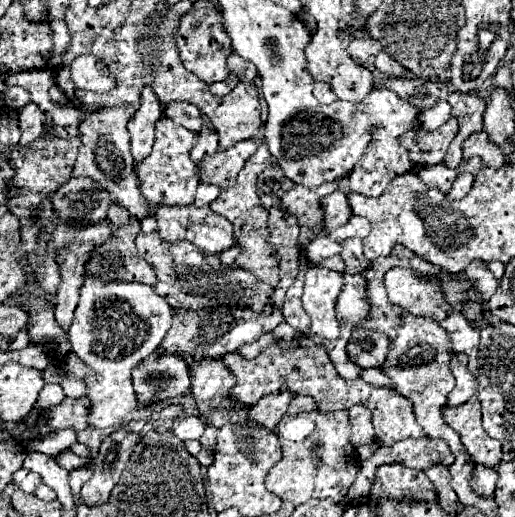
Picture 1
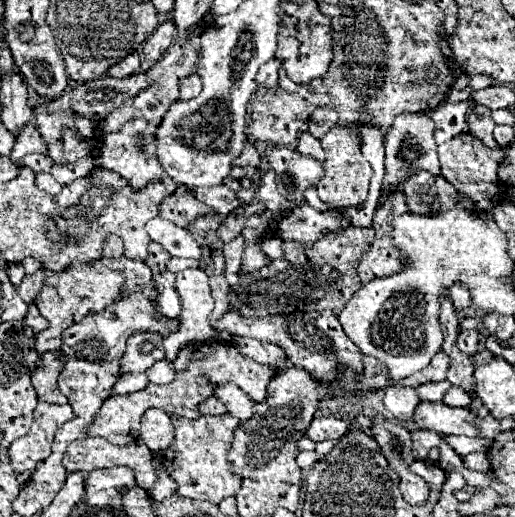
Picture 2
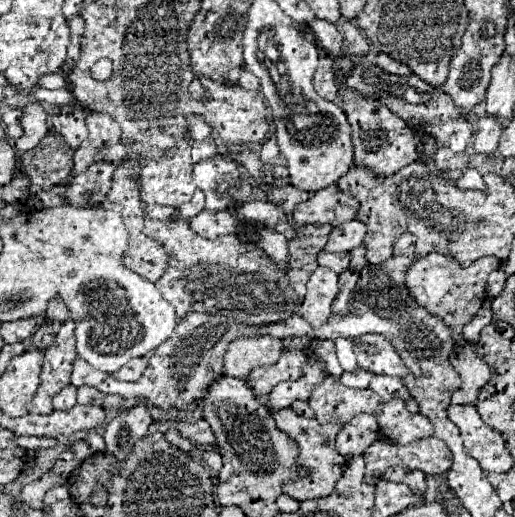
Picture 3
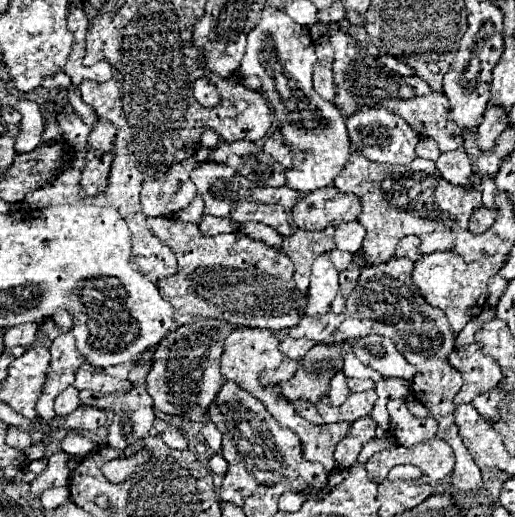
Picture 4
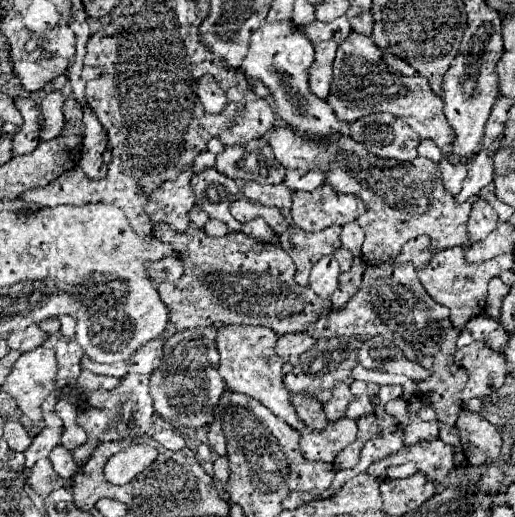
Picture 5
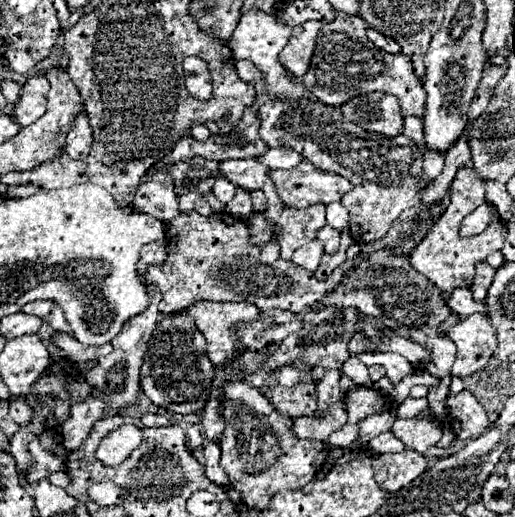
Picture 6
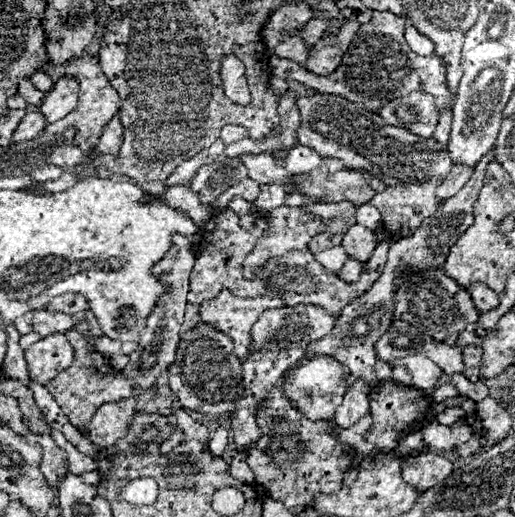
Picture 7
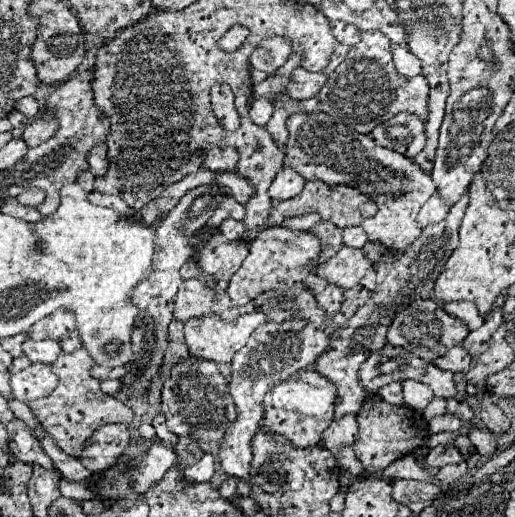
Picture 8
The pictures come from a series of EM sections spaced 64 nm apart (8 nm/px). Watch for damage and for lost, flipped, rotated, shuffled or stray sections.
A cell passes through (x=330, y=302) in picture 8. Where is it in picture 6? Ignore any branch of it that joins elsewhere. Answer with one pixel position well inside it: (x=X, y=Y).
(x=329, y=262)

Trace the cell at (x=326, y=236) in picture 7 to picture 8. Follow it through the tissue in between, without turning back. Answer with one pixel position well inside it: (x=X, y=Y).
(x=332, y=239)

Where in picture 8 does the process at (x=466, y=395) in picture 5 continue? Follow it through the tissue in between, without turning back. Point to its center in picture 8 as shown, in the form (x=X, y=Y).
(x=500, y=356)

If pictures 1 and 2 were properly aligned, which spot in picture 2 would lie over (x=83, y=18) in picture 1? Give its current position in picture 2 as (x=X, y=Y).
(x=431, y=18)

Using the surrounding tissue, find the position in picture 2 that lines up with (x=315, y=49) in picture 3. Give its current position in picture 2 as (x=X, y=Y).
(x=199, y=49)

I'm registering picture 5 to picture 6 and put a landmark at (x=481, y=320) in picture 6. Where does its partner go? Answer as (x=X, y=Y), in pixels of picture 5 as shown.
(x=495, y=344)

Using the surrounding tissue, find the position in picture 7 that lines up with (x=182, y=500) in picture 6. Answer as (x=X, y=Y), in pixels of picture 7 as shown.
(x=206, y=497)

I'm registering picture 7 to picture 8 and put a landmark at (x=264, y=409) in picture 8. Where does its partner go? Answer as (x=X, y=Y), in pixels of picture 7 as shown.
(x=277, y=387)

